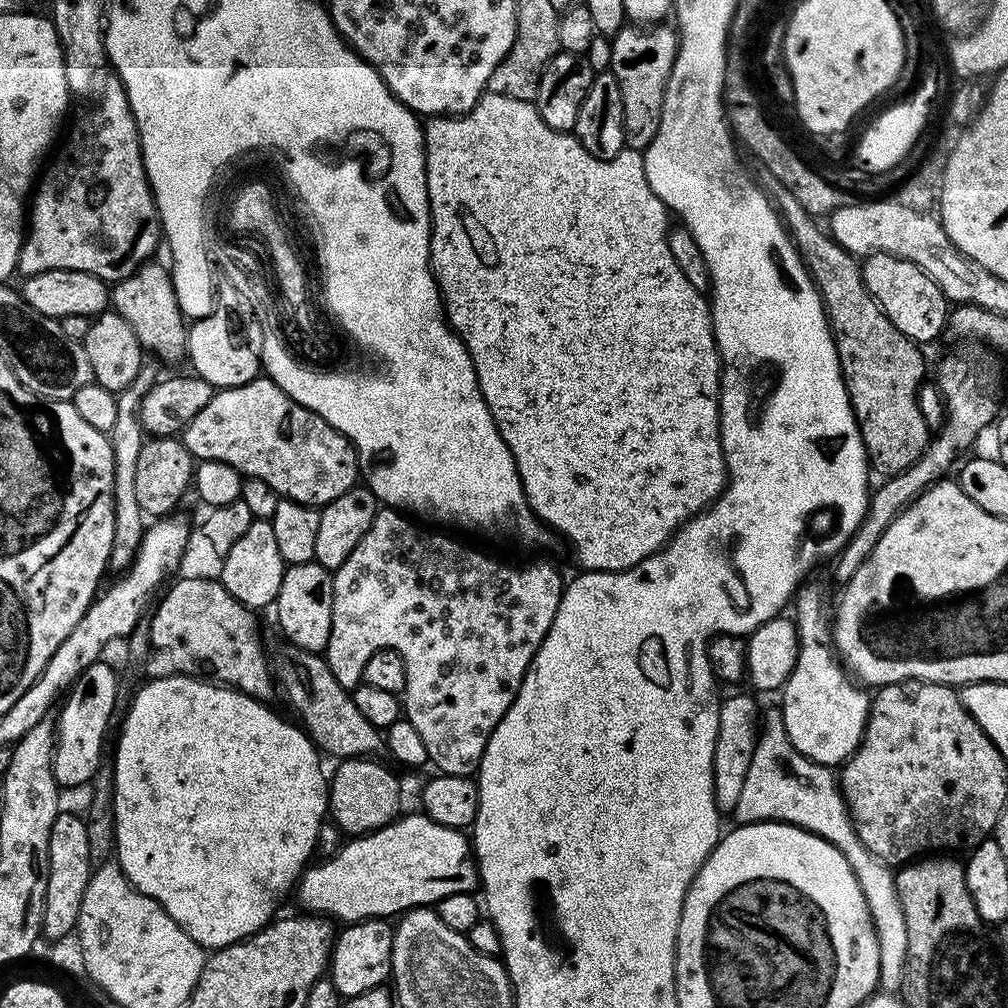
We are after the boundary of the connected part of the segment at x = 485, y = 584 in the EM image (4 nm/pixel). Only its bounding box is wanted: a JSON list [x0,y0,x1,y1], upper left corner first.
[326,506,565,776]

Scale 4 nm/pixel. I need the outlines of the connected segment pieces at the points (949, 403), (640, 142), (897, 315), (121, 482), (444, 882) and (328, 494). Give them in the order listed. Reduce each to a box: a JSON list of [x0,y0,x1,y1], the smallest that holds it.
[[832,356,1000,586],[610,26,678,150],[863,252,950,346],[108,362,160,574],[298,814,478,922],[182,378,358,506]]

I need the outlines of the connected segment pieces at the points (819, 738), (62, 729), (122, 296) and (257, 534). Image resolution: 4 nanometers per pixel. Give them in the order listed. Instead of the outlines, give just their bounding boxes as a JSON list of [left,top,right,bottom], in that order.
[[782,587,870,766],[52,662,117,789],[110,263,188,361],[218,520,286,610]]

